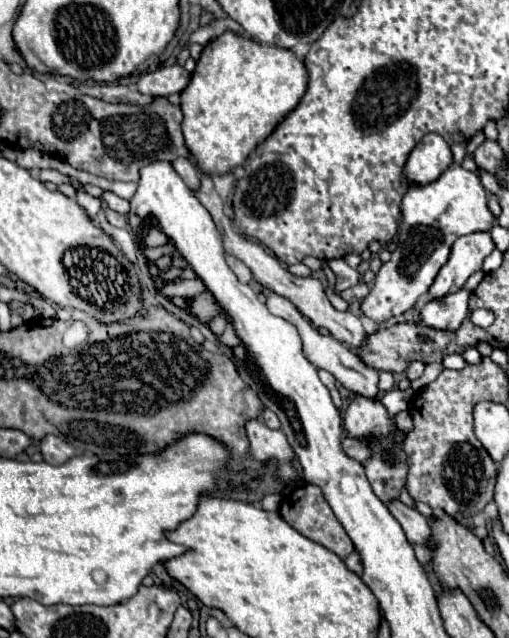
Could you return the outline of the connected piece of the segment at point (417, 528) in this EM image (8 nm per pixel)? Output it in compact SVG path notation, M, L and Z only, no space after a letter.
M401 500L387 502L387 508L395 516L395 520L401 524L401 528L405 530L409 542L425 546L425 542L429 540L429 534L431 534L427 518L423 514L419 514L417 510L405 506Z

